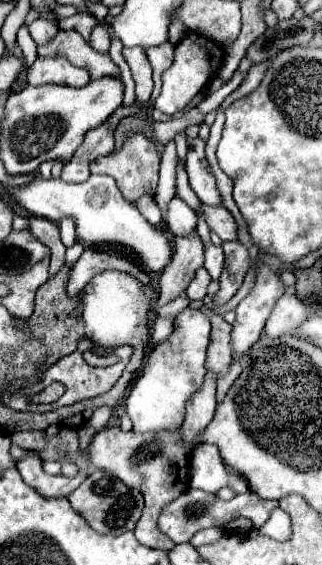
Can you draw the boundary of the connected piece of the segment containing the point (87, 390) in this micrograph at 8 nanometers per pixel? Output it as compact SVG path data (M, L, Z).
M86 338L86 346L78 346L78 348L76 348L76 352L72 352L72 354L70 354L70 362L54 364L52 368L48 368L48 370L44 372L44 376L42 376L42 382L38 382L38 384L34 386L34 390L36 390L36 392L40 392L40 390L44 390L44 386L50 386L52 382L62 382L62 384L64 384L64 388L66 388L66 392L70 394L70 404L80 402L80 400L86 400L86 398L94 398L94 396L100 396L100 394L108 392L108 390L116 384L116 380L122 376L122 370L126 368L126 364L128 364L128 360L130 360L132 348L130 348L130 346L114 348L114 352L116 352L116 356L118 356L120 360L118 360L114 366L106 366L106 368L88 366L88 364L84 362L82 352L84 352L84 350L90 350L90 348L94 348L94 344Z

